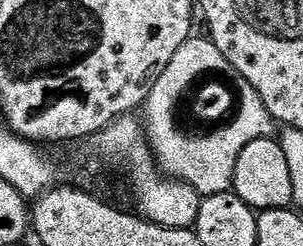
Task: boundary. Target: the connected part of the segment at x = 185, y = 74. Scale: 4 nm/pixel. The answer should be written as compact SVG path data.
M192 36L188 38L181 48L177 48L173 60L169 60L165 72L153 84L145 103L147 110L147 120L145 119L146 142L151 147L154 160L158 169L162 171L168 179L175 179L184 182L189 188L193 188L203 198L208 198L214 194L220 194L233 187L233 176L237 168L237 156L241 156L241 151L253 140L262 138L275 138L277 134L277 123L275 117L265 108L265 100L253 92L253 84L245 80L245 76L239 74L239 112L238 114L255 114L255 126L251 130L223 130L227 128L215 128L212 134L199 134L203 132L188 132L175 127L175 98L179 98L179 90L195 78L195 74L203 74L203 70L223 70L229 76L238 74L237 68L225 60L225 55L219 51L217 44L211 42L210 37Z

